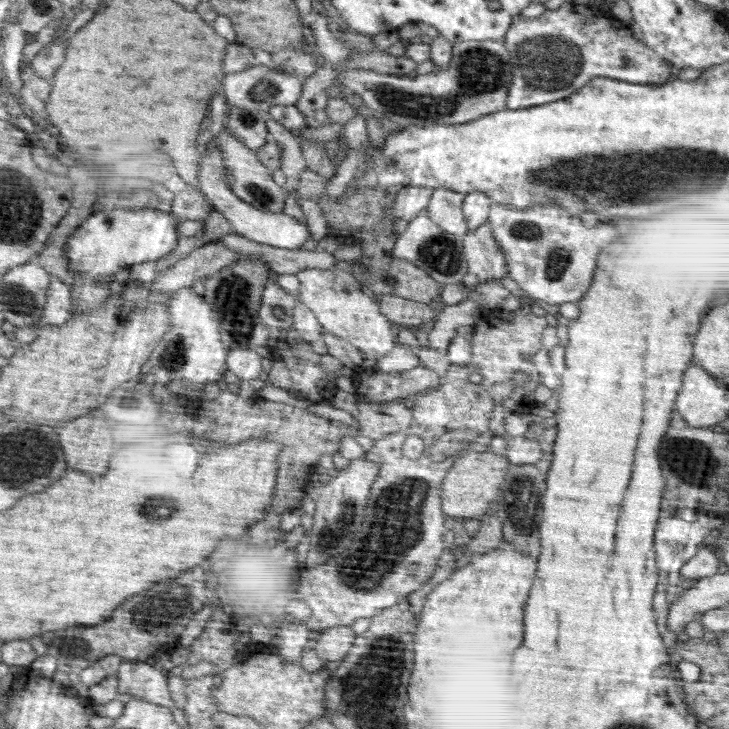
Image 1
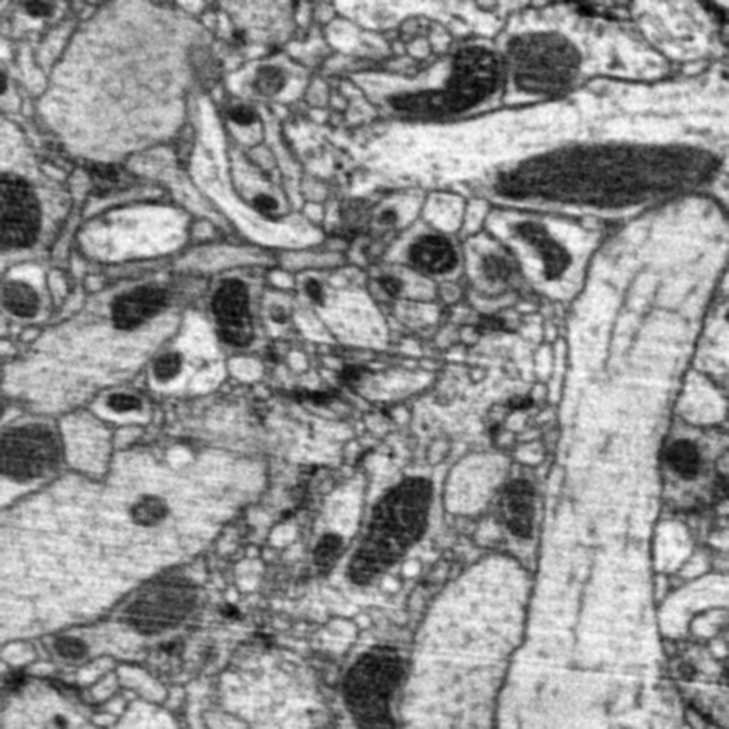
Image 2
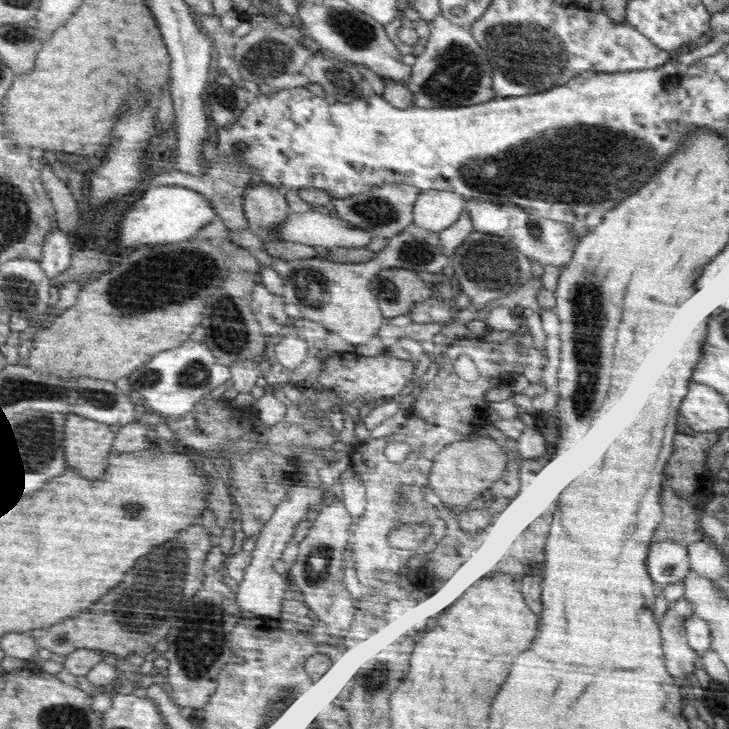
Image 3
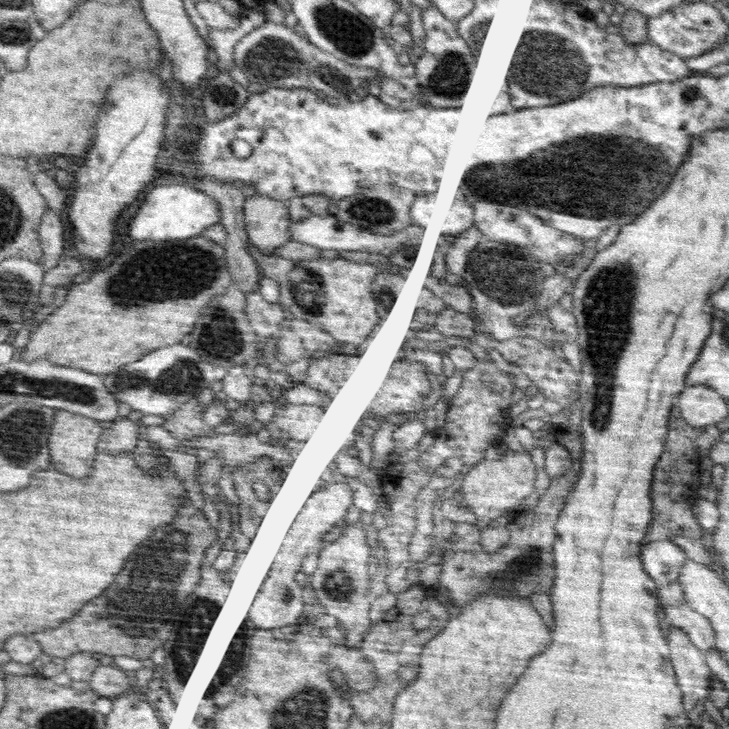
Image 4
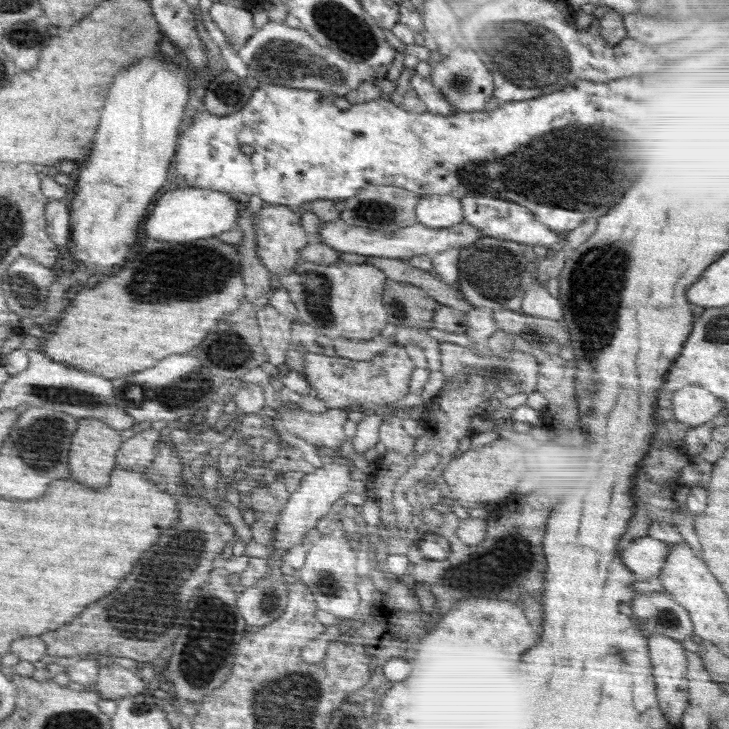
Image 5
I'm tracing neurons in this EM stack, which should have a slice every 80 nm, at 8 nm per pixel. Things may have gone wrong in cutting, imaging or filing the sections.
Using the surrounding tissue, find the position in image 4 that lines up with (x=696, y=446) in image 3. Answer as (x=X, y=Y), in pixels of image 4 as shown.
(x=693, y=441)

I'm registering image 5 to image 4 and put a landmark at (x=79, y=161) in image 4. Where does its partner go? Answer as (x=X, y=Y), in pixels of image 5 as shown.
(x=89, y=165)

